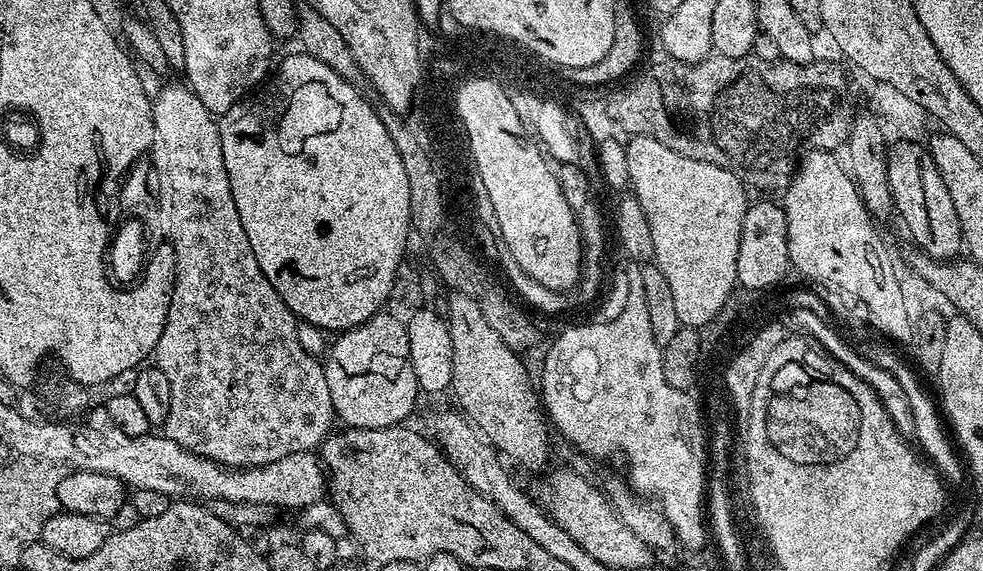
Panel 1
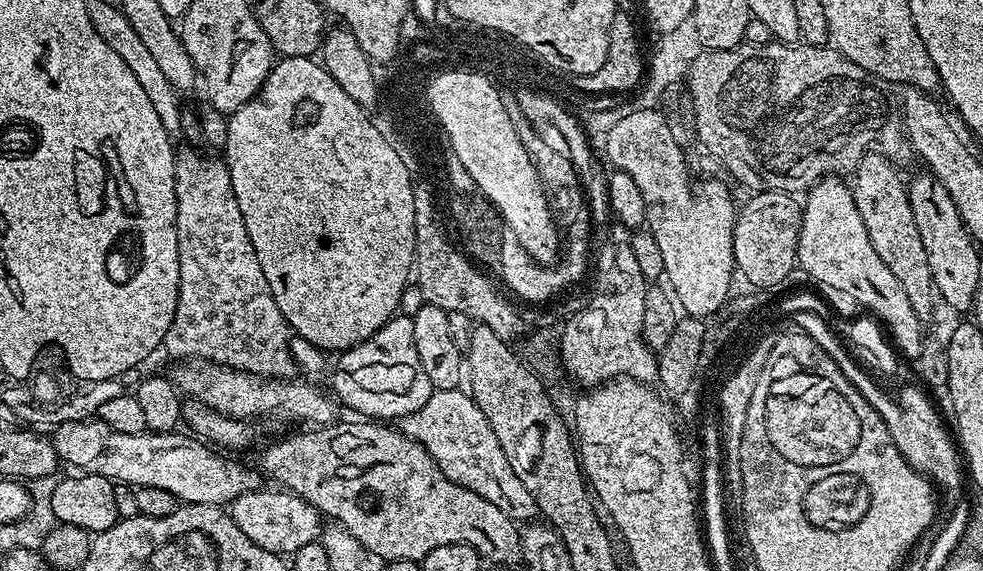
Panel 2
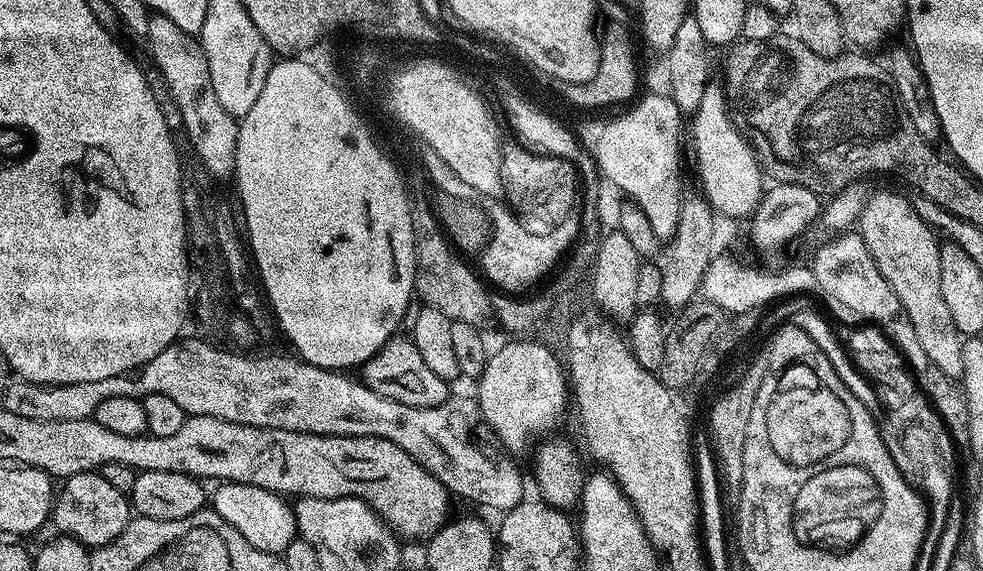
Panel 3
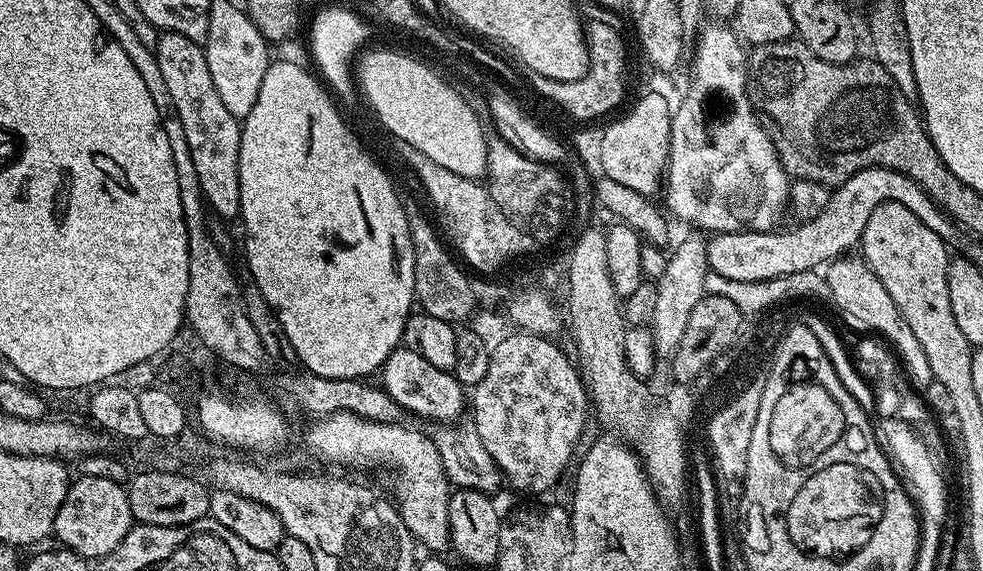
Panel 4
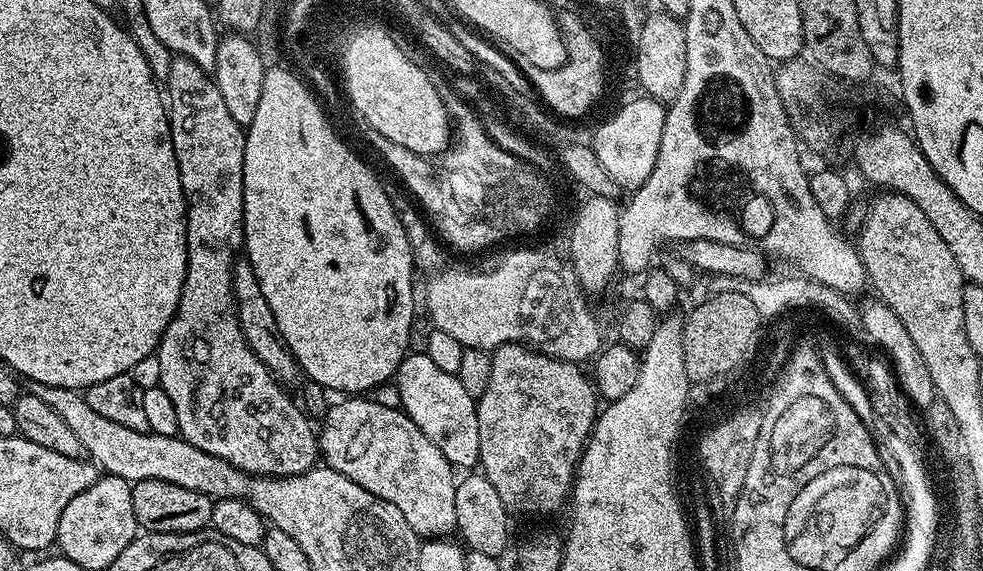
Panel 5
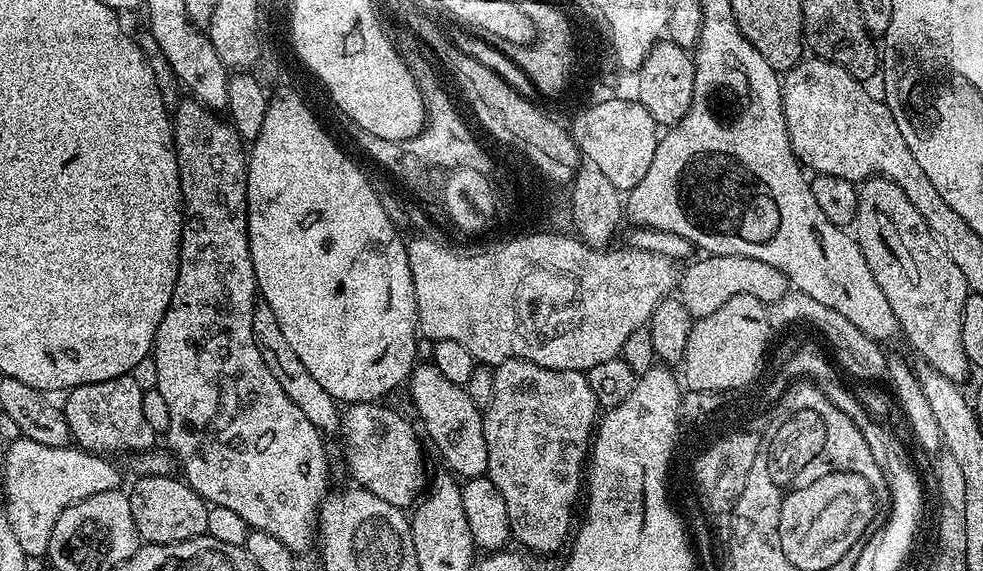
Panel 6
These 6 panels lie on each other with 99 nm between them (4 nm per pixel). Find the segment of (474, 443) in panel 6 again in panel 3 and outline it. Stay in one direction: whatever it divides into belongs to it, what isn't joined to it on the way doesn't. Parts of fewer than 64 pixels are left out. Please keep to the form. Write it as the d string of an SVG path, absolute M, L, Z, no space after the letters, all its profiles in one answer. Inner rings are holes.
M397 334L387 340L362 366L362 382L370 390L382 394L386 398L394 398L406 406L438 406L450 395L449 381L438 378L426 362L422 362L422 354L418 354L418 346L407 335Z

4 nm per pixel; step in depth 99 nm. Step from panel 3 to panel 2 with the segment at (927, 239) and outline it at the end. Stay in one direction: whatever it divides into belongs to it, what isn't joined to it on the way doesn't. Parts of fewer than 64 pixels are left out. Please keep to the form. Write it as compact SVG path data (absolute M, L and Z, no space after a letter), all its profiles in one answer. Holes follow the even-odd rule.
M880 151L867 152L851 177L852 197L862 218L862 226L866 226L866 234L870 234L870 243L874 250L878 250L878 258L882 258L882 262L890 266L890 274L902 282L902 290L906 290L906 298L910 298L910 306L914 306L916 317L928 322L932 316L932 296L934 300L930 258L926 258L926 246L922 246L922 238L914 222L914 210L910 210L905 177L900 177L896 167Z

